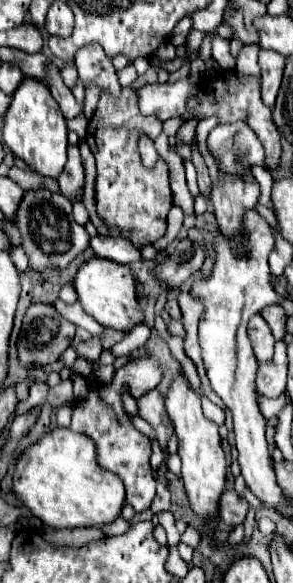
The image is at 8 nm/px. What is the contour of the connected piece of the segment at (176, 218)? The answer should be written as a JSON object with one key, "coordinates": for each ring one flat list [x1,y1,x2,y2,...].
{"coordinates":[[173,205,169,210,167,217,168,230,161,239,152,244,153,247,165,250,166,247,177,237,180,229,182,228,183,219,184,213,182,209,176,205]]}

